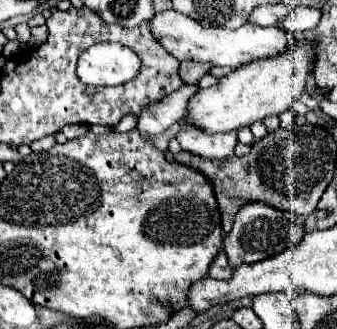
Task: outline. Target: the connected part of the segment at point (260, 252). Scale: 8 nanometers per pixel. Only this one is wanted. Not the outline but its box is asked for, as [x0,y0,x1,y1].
[224,202,306,268]

